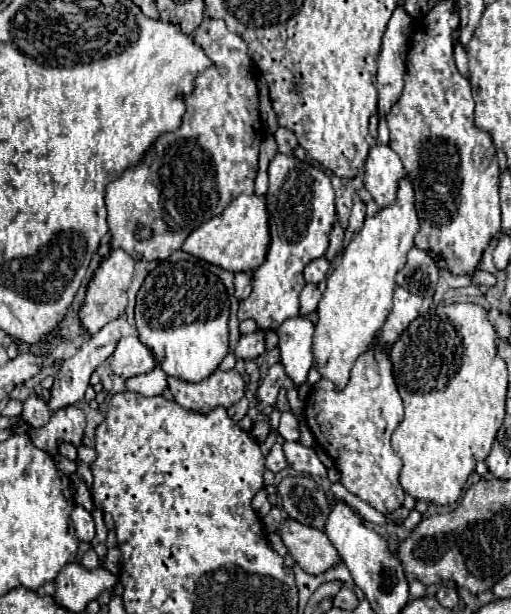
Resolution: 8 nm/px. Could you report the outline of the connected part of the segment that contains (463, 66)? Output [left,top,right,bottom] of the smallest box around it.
[456,43,470,79]

